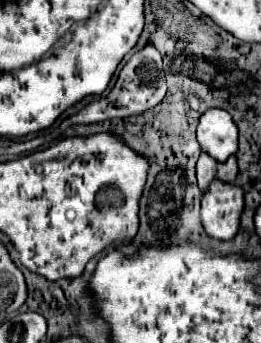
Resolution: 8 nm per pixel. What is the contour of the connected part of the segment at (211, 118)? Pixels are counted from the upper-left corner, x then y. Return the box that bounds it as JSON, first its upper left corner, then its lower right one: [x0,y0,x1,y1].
[197,109,237,161]

